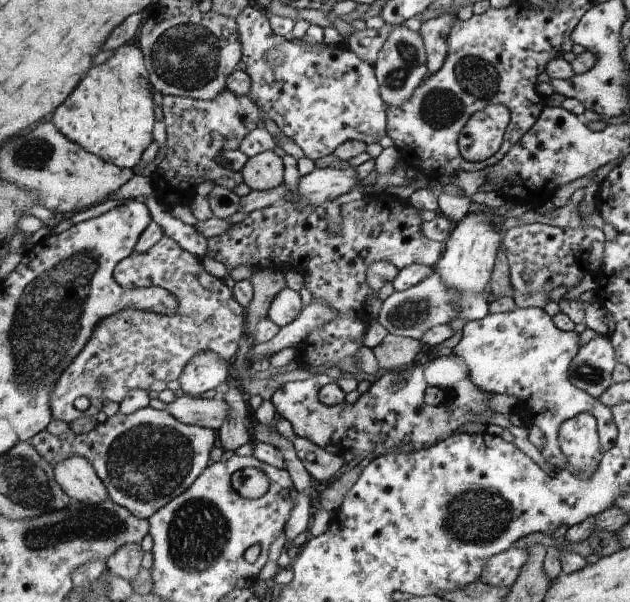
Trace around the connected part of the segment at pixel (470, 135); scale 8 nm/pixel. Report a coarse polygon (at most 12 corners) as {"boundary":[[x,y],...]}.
{"boundary":[[511,111],[474,114],[459,137],[462,157],[480,163],[504,143]]}

